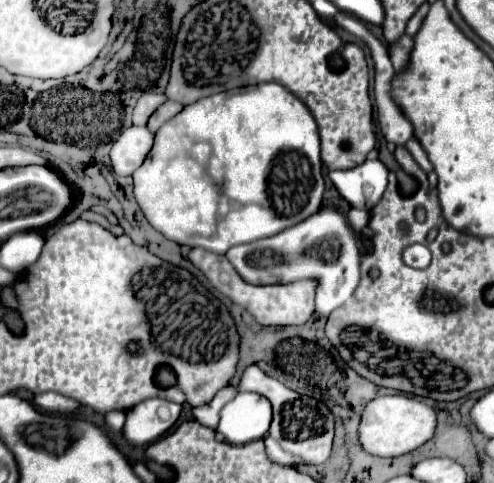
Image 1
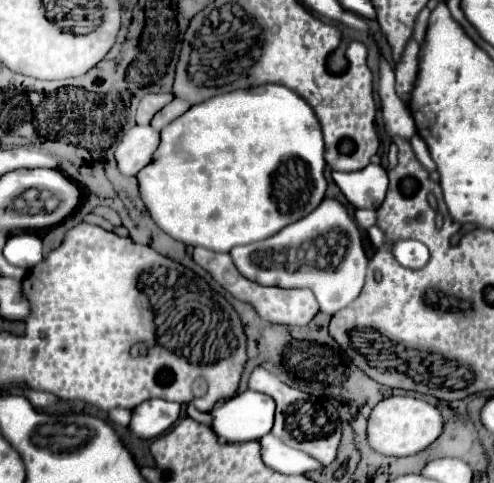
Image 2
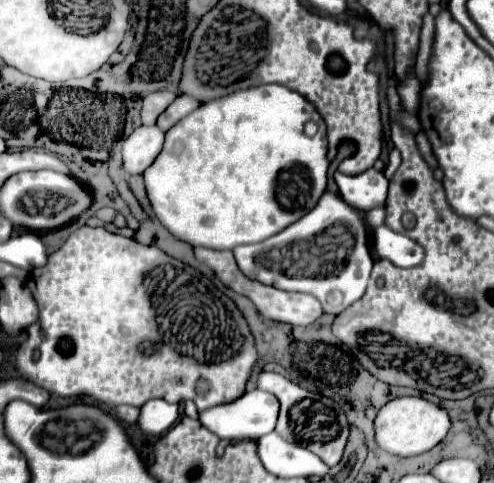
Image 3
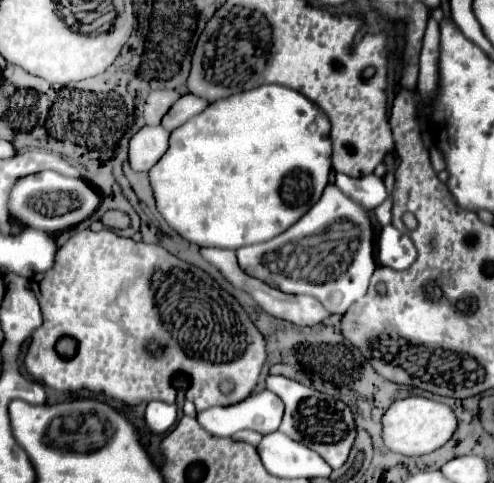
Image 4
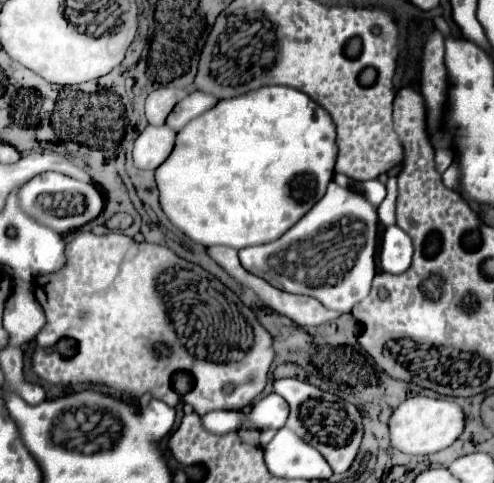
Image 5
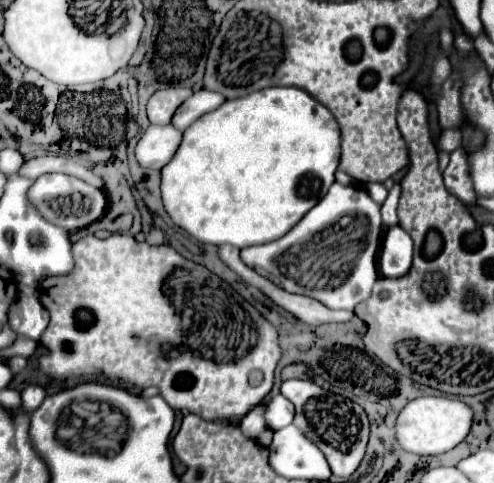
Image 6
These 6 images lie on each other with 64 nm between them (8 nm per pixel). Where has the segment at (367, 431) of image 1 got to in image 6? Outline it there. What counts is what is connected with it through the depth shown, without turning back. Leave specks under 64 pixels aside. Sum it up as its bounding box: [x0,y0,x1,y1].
[396,396,474,456]

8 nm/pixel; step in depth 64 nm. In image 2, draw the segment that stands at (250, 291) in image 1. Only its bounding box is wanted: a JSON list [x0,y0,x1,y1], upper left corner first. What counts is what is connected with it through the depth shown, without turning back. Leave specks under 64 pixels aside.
[194,248,318,326]

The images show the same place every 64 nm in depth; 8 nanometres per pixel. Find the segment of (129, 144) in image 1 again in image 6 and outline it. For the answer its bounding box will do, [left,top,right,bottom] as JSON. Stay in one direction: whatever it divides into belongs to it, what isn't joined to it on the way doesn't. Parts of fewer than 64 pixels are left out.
[136,126,182,170]

